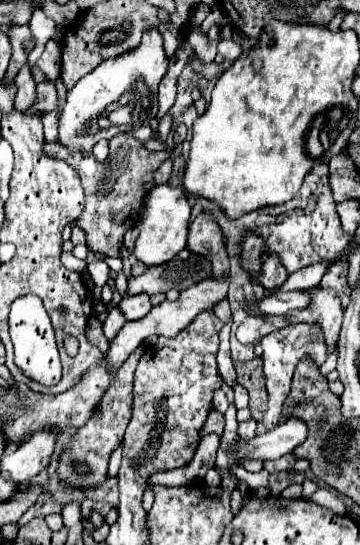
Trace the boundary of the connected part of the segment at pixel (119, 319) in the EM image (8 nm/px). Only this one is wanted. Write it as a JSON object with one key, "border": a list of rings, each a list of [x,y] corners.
{"border":[[[110,302],[106,304],[106,308],[108,308],[108,316],[106,316],[106,320],[104,320],[104,334],[106,334],[106,338],[108,340],[112,340],[114,336],[116,336],[116,332],[124,326],[124,322],[126,322],[126,318],[120,314],[120,310],[118,310],[118,306],[112,306]]]}

